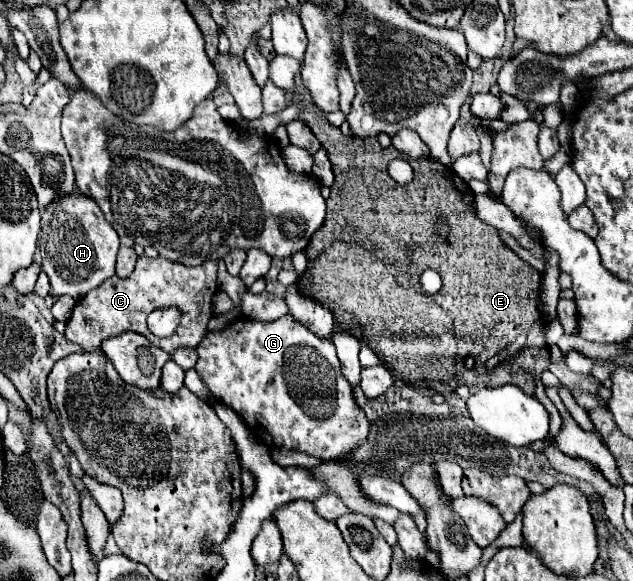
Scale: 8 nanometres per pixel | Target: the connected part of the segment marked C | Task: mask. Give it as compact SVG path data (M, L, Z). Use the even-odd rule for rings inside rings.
M140 256L136 262L134 272L128 278L112 276L100 284L100 288L94 288L84 298L80 298L72 310L70 320L66 322L64 336L70 342L80 344L86 352L96 352L100 348L100 342L110 336L118 336L126 330L138 332L150 340L152 346L172 354L178 348L196 348L200 340L208 334L208 320L212 318L210 302L212 296L218 292L218 262L206 260L200 266L188 268L184 264L170 262L162 256L148 258ZM162 306L176 306L182 310L182 322L174 336L170 338L156 338L148 326L146 316Z

